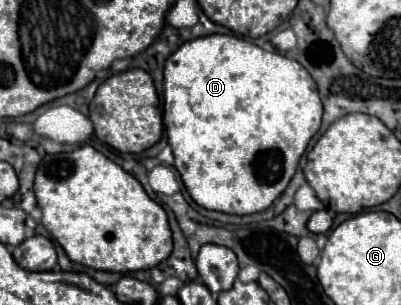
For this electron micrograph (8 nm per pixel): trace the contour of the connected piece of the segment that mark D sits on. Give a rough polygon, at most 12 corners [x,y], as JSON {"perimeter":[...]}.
{"perimeter":[[235,35],[166,59],[190,197],[250,215],[322,123],[298,61]]}

